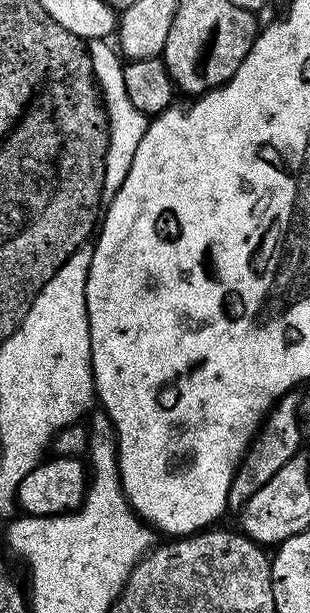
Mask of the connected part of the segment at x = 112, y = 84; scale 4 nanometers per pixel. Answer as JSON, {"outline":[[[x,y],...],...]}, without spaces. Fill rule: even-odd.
{"outline":[[[107,39],[87,41],[88,53],[92,59],[92,69],[96,75],[96,85],[100,88],[100,98],[104,101],[104,113],[108,116],[108,149],[104,159],[104,190],[111,194],[117,192],[130,170],[130,162],[134,162],[134,150],[138,150],[138,142],[146,134],[150,123],[149,117],[138,109],[134,108],[134,103],[130,102],[130,95],[126,92],[126,81],[123,78],[125,61],[115,47],[108,45]]]}

